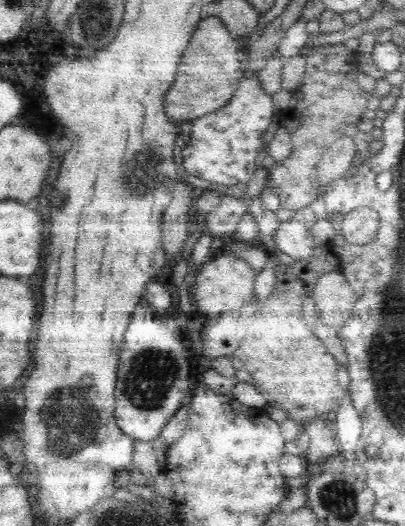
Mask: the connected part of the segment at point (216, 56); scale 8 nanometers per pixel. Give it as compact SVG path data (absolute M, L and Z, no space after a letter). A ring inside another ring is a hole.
M208 16L200 20L193 37L189 41L187 51L181 57L181 65L171 85L169 93L165 93L165 113L173 121L193 121L203 115L211 115L213 111L221 109L233 97L242 77L241 61L243 60L243 43L231 35L229 28L221 21L219 16Z

